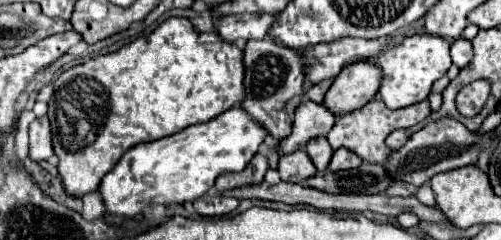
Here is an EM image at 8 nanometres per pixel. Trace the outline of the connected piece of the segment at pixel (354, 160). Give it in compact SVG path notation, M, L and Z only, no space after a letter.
M338 148L332 156L332 162L330 162L330 170L352 170L352 168L358 168L362 164L362 158L358 158L354 152L346 150L346 148Z

